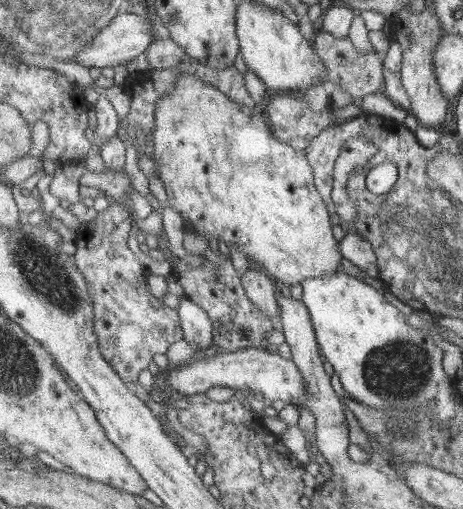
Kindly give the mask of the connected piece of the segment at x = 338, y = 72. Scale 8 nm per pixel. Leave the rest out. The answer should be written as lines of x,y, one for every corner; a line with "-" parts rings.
321,31
315,37
315,49
321,55
323,63
329,69
328,90
341,87
352,97
362,97
381,90
383,83
382,60
375,51
367,55
359,55
347,37
333,38
329,32

